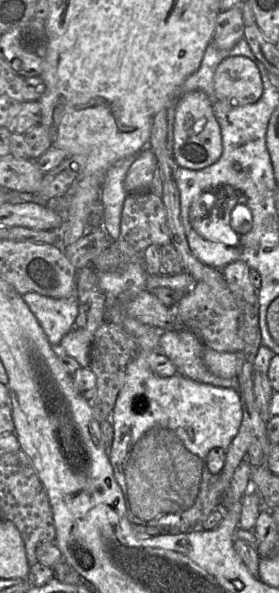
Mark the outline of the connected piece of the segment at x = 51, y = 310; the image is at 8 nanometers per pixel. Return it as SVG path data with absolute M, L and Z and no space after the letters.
M30 292L22 295L22 298L36 317L50 344L57 349L62 338L75 327L79 313L77 294L55 299Z

